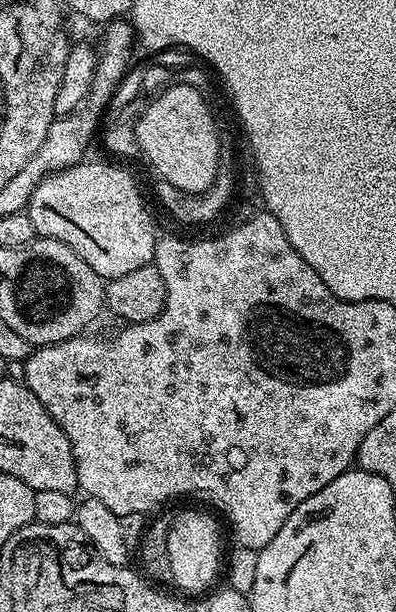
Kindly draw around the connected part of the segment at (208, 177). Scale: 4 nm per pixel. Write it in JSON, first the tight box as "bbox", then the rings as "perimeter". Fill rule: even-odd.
{"bbox":[135,83,222,194],"perimeter":[[[185,83],[162,90],[139,118],[135,133],[138,136],[141,156],[146,157],[147,163],[158,172],[159,178],[167,180],[184,193],[202,194],[212,187],[220,168],[218,156],[222,149],[218,146],[218,125],[214,122],[214,113],[200,90]]]}

